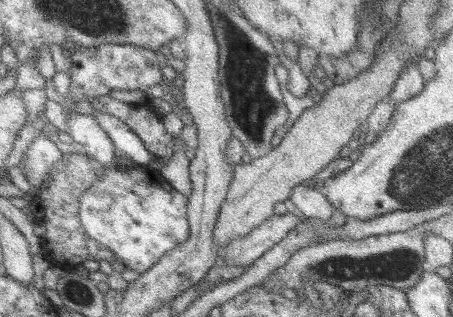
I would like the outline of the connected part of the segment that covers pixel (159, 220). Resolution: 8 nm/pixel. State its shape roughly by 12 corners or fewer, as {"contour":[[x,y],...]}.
{"contour":[[90,112],[74,144],[103,167],[80,198],[90,239],[144,273],[190,235],[188,198],[114,162]]}

